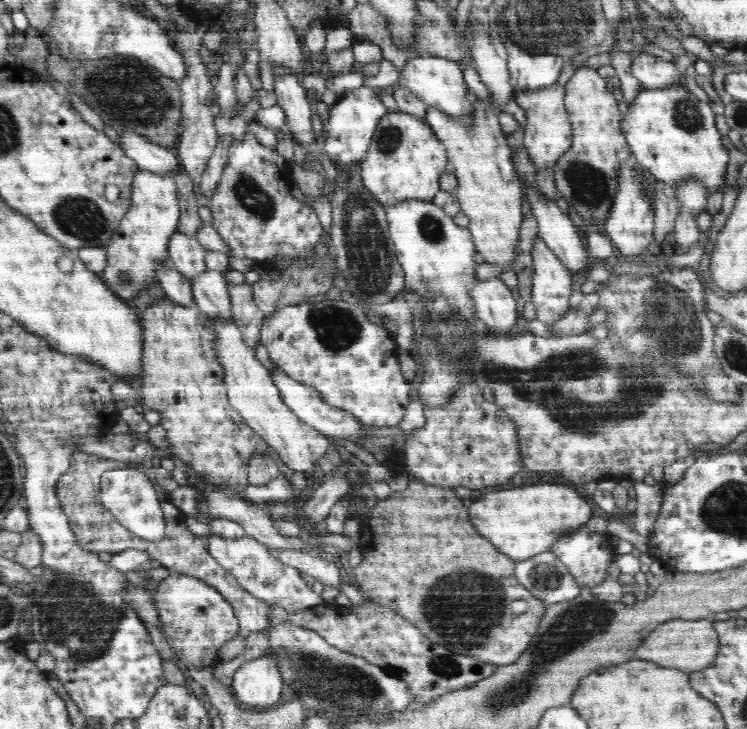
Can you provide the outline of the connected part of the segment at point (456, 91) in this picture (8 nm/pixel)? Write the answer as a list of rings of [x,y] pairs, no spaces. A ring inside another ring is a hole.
[[[431,55],[409,59],[403,69],[399,70],[399,80],[396,85],[408,88],[429,106],[434,106],[451,117],[456,117],[457,120],[468,124],[474,102],[468,92],[466,82],[464,82],[460,63]]]

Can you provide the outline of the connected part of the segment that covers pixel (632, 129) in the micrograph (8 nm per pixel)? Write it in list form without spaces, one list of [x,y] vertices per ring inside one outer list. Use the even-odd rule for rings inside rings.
[[[674,84],[664,90],[642,89],[630,106],[623,107],[623,112],[622,132],[632,159],[653,178],[674,187],[694,178],[709,194],[724,184],[728,151],[716,128],[716,114],[710,104],[698,100],[683,84]]]

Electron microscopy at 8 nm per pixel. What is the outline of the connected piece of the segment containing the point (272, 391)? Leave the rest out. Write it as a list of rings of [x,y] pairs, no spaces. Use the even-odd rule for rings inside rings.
[[[211,318],[215,330],[215,357],[223,366],[224,380],[230,406],[238,411],[245,423],[259,434],[270,448],[274,448],[283,462],[293,471],[308,472],[314,462],[322,458],[330,448],[329,437],[302,422],[282,400],[280,390],[271,379],[271,371],[256,359],[252,349],[245,346],[243,336],[234,321]]]

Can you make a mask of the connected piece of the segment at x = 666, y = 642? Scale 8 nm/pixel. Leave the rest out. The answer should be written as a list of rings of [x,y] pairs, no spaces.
[[[711,618],[673,619],[652,630],[648,638],[644,638],[640,648],[634,650],[634,658],[655,662],[668,668],[676,668],[689,674],[708,668],[714,662],[718,649],[719,636]]]

